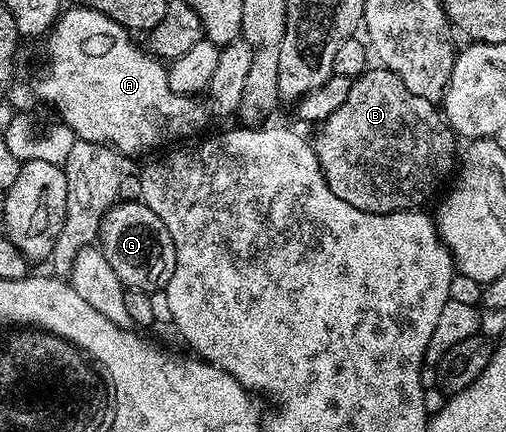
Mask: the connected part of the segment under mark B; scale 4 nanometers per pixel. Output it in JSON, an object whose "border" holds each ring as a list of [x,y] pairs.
{"border":[[[383,66],[369,67],[351,83],[346,102],[315,129],[316,140],[311,141],[330,190],[342,202],[350,202],[363,212],[402,212],[423,205],[420,203],[443,182],[448,167],[458,160],[458,150],[456,154],[455,146],[448,144],[441,109],[431,100],[410,94],[402,78]]]}

